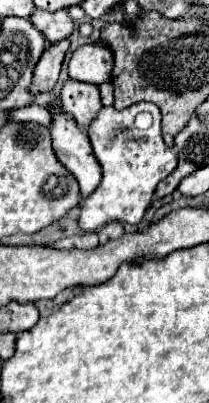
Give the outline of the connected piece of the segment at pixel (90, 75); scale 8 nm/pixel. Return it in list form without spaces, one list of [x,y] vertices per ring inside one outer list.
[[[96,43],[82,45],[72,53],[68,65],[70,79],[84,83],[104,83],[112,77],[112,51]]]

